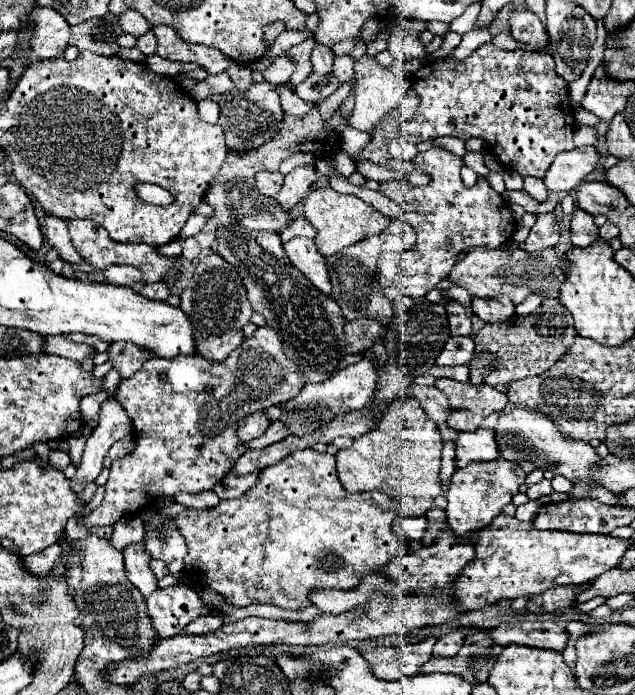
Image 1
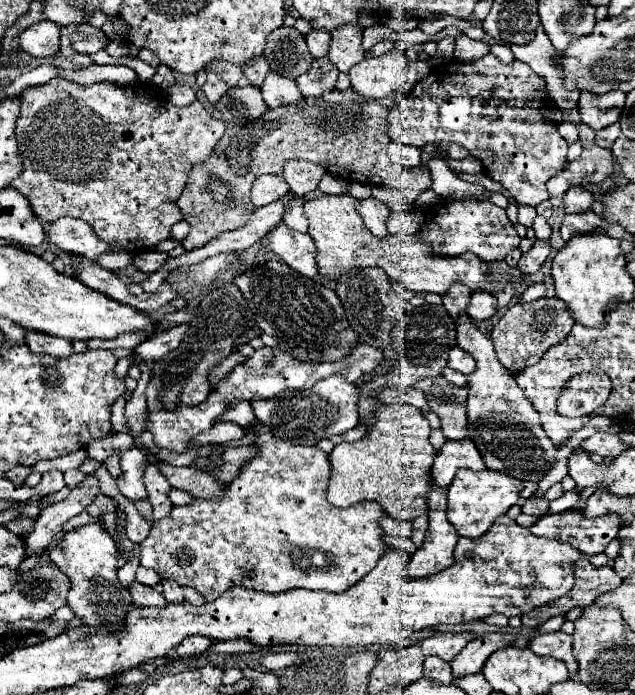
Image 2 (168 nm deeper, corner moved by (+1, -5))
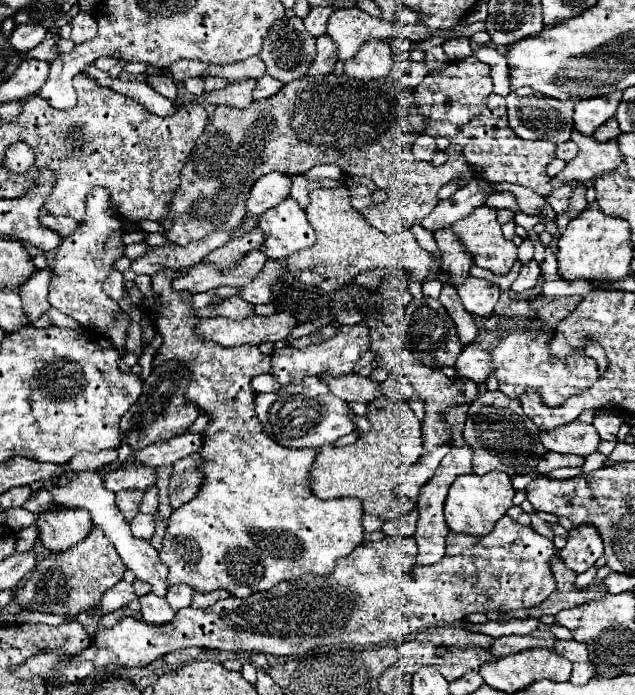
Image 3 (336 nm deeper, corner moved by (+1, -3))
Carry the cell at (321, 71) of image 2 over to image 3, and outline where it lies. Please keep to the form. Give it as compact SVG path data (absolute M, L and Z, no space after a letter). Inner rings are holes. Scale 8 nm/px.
M322 34L316 38L316 48L318 48L318 54L316 54L312 66L308 68L308 76L320 76L320 74L334 72L334 64L338 60L336 42L328 34Z

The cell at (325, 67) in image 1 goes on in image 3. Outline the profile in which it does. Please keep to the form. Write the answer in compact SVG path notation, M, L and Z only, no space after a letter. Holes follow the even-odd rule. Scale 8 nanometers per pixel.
M310 8L308 16L304 18L304 24L306 24L306 30L316 38L320 34L326 32L326 22L330 18L332 10L330 8Z

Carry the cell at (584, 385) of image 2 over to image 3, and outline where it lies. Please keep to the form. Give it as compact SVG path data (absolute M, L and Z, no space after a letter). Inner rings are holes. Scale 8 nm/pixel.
M526 298L514 300L514 304L484 320L484 330L478 332L476 342L464 346L456 362L456 372L458 376L470 378L476 384L486 382L488 376L496 372L499 389L508 398L520 398L526 392L536 392L542 398L542 404L556 407L568 396L590 388L600 374L596 362L584 352L574 352L568 358L556 358L550 350L552 336L554 330L546 324L540 324Z

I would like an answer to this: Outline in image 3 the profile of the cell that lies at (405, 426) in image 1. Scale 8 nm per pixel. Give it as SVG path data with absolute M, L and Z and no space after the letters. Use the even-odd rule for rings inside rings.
M380 396L368 404L366 418L372 428L360 440L350 446L332 446L328 452L316 454L310 470L312 474L308 478L310 490L318 498L358 498L366 514L392 520L394 516L414 510L414 502L396 498L396 486L400 484L402 472L406 474L424 452L420 420L408 402L394 402L386 396Z

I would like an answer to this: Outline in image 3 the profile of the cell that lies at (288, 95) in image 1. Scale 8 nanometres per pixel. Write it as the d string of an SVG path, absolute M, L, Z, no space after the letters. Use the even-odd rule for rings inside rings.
M262 76L258 82L256 82L256 88L254 88L254 100L262 100L262 98L270 98L272 94L276 94L278 90L282 88L282 82L274 80L272 76Z

